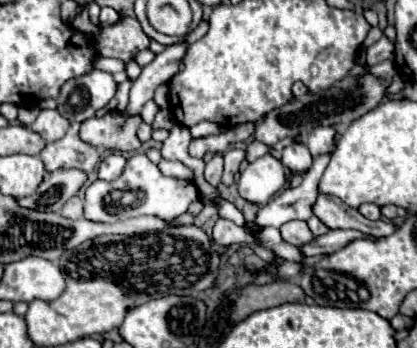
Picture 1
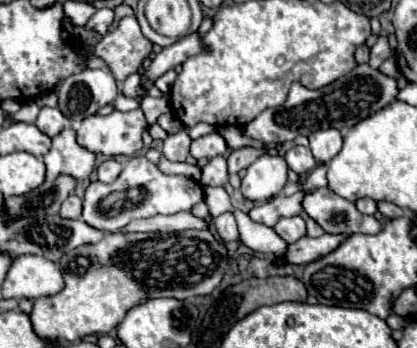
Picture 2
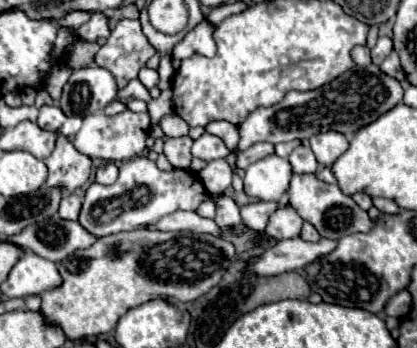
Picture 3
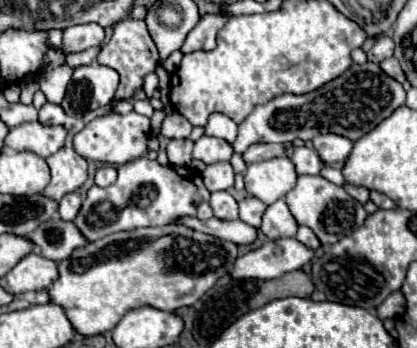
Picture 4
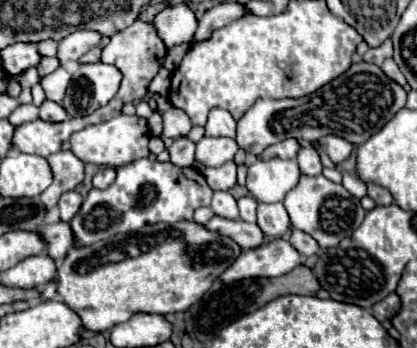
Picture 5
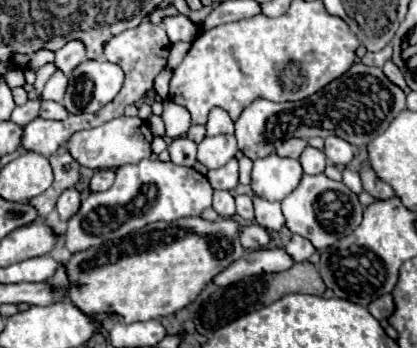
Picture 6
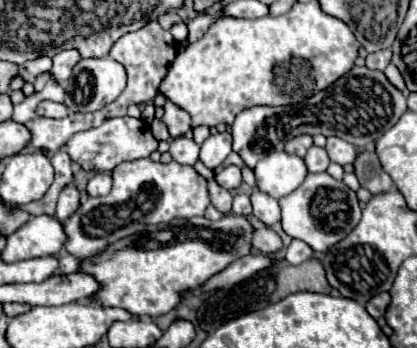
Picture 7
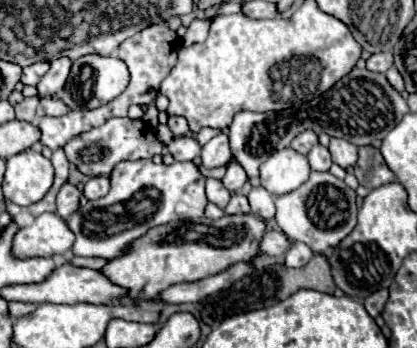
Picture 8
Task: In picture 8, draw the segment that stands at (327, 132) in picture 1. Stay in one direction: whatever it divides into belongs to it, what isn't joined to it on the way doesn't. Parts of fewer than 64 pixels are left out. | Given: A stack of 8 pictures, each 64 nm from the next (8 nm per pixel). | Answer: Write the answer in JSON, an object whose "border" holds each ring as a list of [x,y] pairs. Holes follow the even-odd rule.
{"border":[[[330,138],[330,144],[328,144],[328,150],[330,150],[330,156],[332,156],[332,162],[342,166],[342,168],[348,168],[348,166],[354,166],[356,160],[358,160],[358,148],[348,142],[348,140],[340,140],[340,138]]]}

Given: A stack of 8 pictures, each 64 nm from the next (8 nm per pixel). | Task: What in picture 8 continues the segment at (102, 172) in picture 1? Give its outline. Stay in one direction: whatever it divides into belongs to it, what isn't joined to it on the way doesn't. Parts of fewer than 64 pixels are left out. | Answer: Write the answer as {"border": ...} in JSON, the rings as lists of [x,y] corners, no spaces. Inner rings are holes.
{"border":[[[94,176],[86,182],[84,196],[88,200],[96,200],[96,198],[102,198],[104,194],[108,194],[108,190],[110,190],[110,178],[108,176]]]}

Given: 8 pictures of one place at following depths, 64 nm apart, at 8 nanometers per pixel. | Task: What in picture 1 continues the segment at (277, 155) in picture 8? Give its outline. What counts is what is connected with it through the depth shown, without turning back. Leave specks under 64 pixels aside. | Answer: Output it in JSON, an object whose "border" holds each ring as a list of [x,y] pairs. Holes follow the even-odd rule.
{"border":[[[264,154],[250,162],[244,172],[240,172],[238,194],[254,204],[266,204],[284,186],[284,166],[270,154]]]}

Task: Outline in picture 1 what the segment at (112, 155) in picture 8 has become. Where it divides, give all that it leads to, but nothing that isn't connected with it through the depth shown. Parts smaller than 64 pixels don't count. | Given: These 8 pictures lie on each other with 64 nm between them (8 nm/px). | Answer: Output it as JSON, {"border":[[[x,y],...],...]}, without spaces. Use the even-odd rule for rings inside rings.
{"border":[[[108,112],[102,118],[84,120],[80,138],[92,146],[106,146],[122,152],[136,150],[140,146],[140,140],[136,136],[140,122],[140,116],[124,118],[120,112]]]}

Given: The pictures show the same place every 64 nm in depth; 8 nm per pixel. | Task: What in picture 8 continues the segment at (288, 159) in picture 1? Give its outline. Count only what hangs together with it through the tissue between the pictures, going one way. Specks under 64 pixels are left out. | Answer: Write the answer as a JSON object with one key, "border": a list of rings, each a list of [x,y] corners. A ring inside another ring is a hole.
{"border":[[[316,144],[310,152],[308,152],[308,162],[310,162],[310,168],[312,170],[328,170],[332,166],[332,160],[330,160],[330,152],[328,148]]]}

